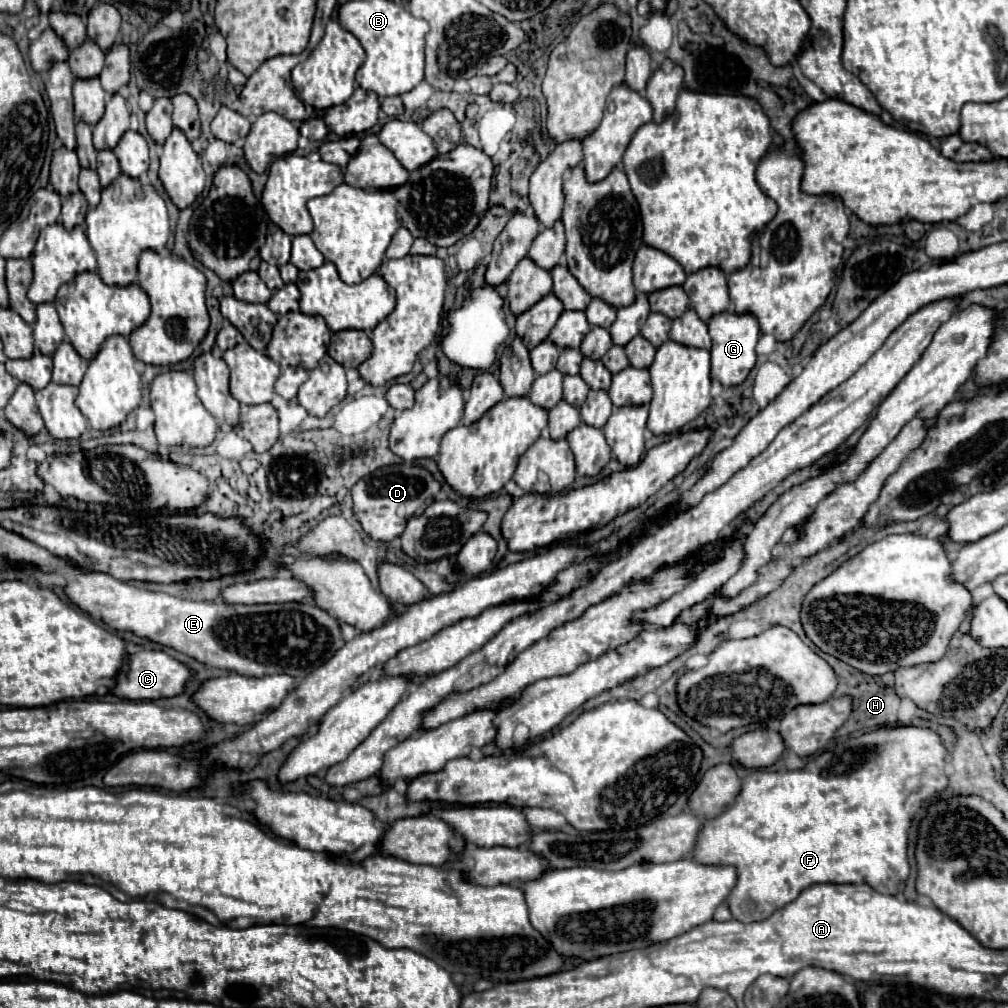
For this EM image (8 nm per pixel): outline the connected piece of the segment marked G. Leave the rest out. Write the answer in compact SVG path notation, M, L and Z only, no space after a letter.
M721 312L709 318L709 334L713 340L711 346L711 378L719 380L723 386L741 384L751 368L755 366L755 344L759 340L759 322L753 314L737 314L737 312Z

